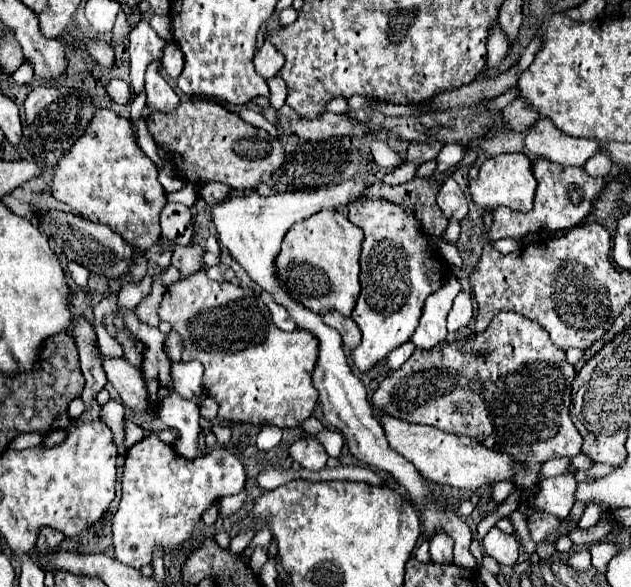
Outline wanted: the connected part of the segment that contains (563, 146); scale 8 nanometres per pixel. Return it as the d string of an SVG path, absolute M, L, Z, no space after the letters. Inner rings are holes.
M541 118L529 128L525 148L535 156L545 156L563 166L585 166L585 162L601 150L601 144L593 138L563 134L549 118Z

